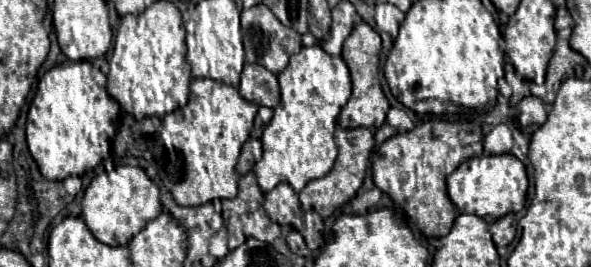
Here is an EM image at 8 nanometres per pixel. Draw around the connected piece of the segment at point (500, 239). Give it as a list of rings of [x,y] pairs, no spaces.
[[[508,213],[498,219],[494,225],[490,225],[490,233],[498,247],[508,247],[516,237],[516,215]]]

